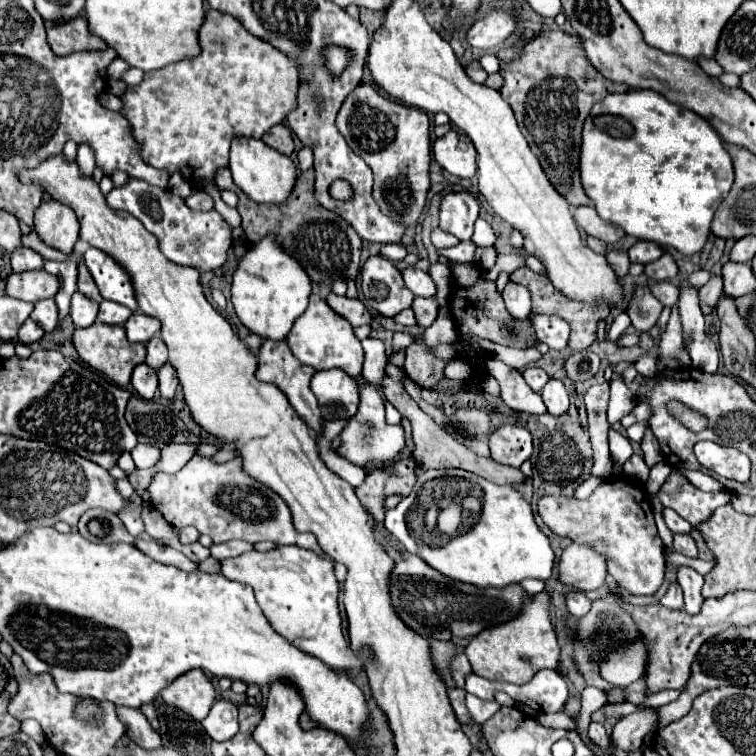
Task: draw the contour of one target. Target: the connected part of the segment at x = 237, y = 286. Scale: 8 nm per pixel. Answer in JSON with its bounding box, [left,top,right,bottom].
[232,235,312,341]

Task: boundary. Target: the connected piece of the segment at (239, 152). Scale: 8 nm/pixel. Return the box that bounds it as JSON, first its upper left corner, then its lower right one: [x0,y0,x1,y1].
[230,137,298,203]

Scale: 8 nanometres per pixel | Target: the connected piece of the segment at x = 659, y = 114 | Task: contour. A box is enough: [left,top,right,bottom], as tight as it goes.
[580,91,734,255]

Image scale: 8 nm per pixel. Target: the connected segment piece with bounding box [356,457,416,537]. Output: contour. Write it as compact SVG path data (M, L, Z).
M402 459L392 465L386 465L384 469L372 469L366 477L366 481L356 489L356 495L364 509L370 513L376 535L378 537L390 537L390 533L384 529L384 501L388 495L400 493L408 495L414 487L416 479L416 463L414 459Z

